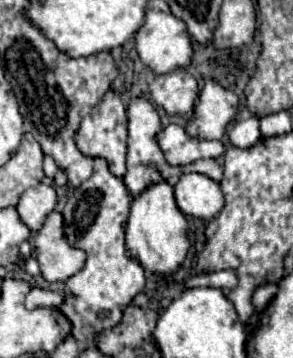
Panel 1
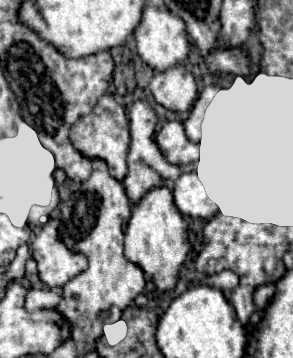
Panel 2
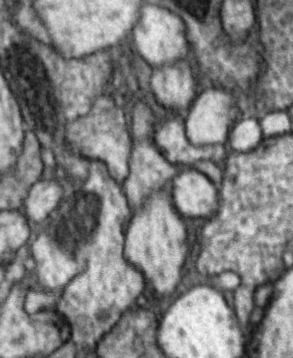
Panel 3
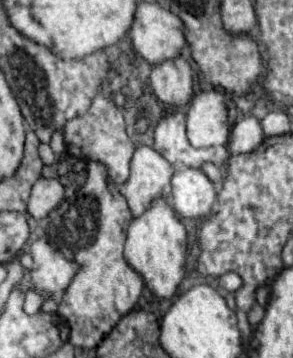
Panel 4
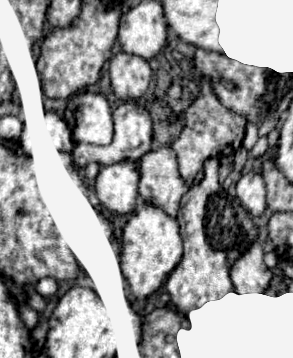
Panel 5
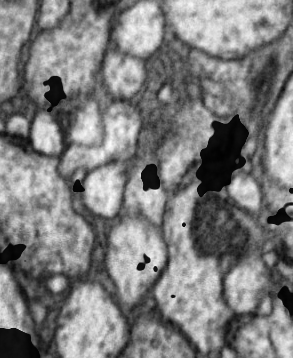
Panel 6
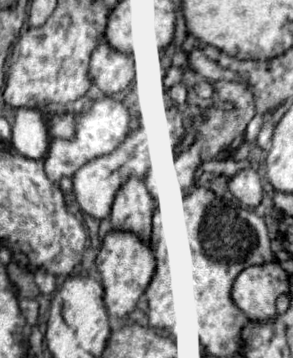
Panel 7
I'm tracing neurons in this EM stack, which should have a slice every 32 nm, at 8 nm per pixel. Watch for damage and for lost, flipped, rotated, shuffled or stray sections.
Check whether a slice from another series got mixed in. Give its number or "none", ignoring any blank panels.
none

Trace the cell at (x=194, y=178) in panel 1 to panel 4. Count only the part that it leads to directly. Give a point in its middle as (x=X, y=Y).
(x=193, y=193)

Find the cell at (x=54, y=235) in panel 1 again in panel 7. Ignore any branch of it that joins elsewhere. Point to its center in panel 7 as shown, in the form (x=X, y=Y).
(x=254, y=293)

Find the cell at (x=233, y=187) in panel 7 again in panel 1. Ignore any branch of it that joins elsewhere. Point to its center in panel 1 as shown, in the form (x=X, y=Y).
(x=35, y=204)

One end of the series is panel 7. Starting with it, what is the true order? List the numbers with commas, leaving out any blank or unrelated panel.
7, 6, 5, 4, 3, 2, 1

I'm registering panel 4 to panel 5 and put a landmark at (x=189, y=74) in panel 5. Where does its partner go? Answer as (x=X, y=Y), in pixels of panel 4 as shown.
(x=112, y=77)

